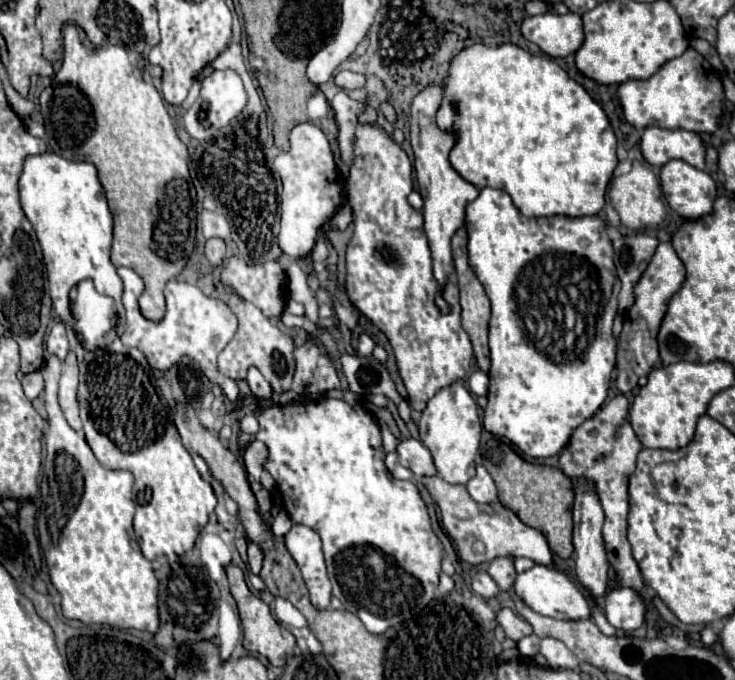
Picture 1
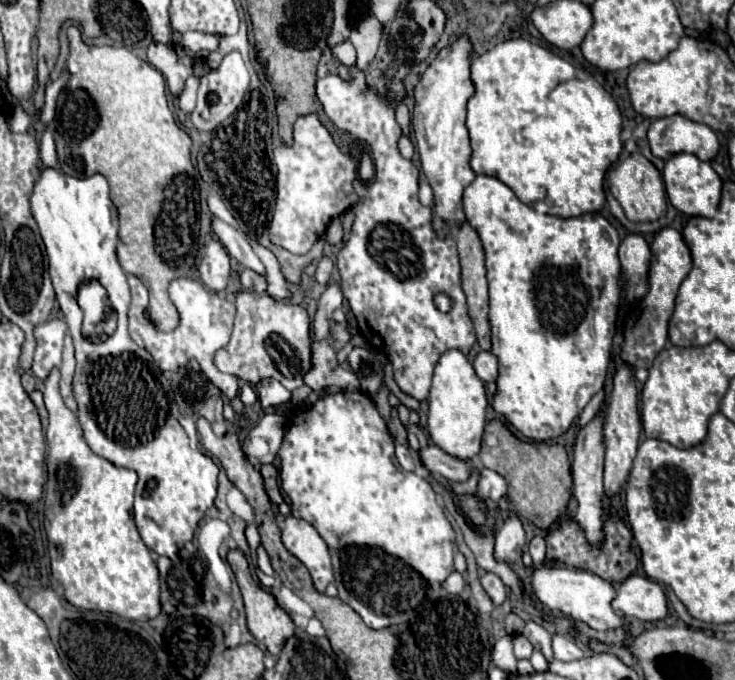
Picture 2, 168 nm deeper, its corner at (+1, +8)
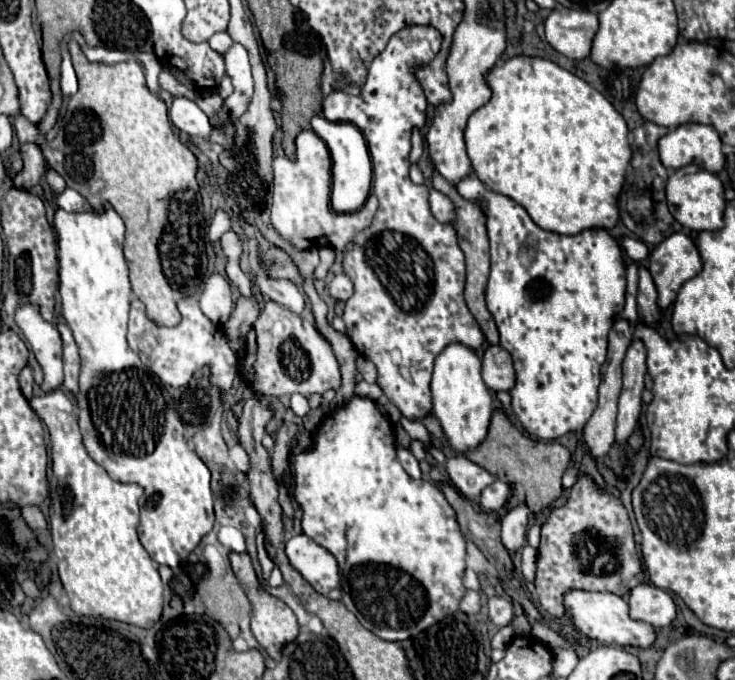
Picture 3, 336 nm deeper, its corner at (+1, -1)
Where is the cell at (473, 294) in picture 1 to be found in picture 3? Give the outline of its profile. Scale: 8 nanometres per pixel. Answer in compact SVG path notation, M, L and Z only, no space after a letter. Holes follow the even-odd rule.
M433 171L433 187L439 189L441 193L453 197L453 203L455 203L455 209L457 209L457 219L453 223L453 227L457 229L457 237L459 237L459 245L465 253L465 259L467 259L467 285L465 285L465 301L467 301L467 307L471 309L471 313L475 315L475 319L479 321L483 333L485 333L485 339L487 343L491 345L497 345L499 343L499 331L497 331L497 325L495 325L495 319L493 315L489 313L487 309L487 303L485 303L485 287L487 287L487 279L489 279L489 239L487 239L487 229L485 229L485 213L481 209L481 203L479 201L467 201L463 199L455 187L445 181L443 175L439 175L437 171Z

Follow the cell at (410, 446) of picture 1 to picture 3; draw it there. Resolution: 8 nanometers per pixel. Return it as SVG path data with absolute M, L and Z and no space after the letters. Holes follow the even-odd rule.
M463 455L451 457L447 459L447 473L451 483L457 487L457 491L467 497L467 499L475 499L481 495L481 491L491 485L493 481L497 481L495 475L491 475L487 469L479 467L477 463L469 461Z

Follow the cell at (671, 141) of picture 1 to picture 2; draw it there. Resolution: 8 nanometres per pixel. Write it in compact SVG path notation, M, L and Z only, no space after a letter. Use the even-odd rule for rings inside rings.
M679 114L653 120L647 138L653 156L661 160L669 160L677 152L689 152L709 162L719 150L719 140L709 126L691 122Z

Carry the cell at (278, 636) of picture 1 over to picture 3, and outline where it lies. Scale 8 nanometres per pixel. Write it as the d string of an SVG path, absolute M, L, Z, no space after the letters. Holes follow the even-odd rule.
M229 553L229 559L231 559L231 567L233 567L233 573L235 577L241 581L249 601L251 601L251 607L253 607L253 617L251 617L251 631L255 635L255 639L259 641L259 645L269 653L269 657L273 657L275 661L281 659L281 651L283 647L293 641L299 633L299 625L297 625L297 617L295 613L277 597L269 595L265 591L265 587L261 585L255 569L253 569L253 563L251 563L251 557L247 553Z

